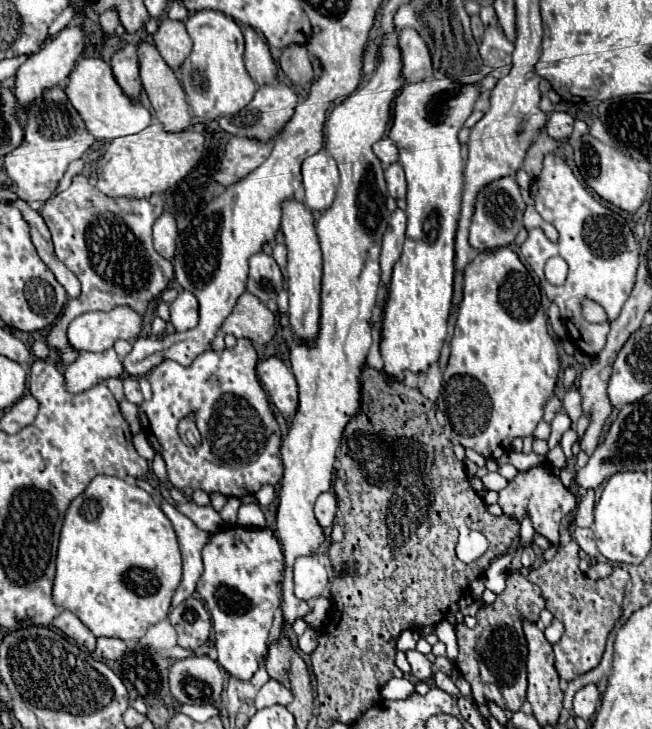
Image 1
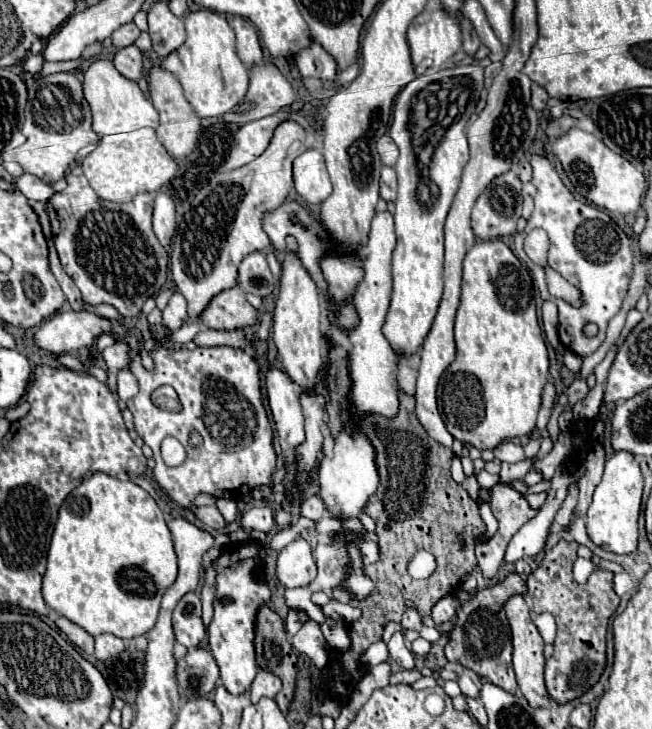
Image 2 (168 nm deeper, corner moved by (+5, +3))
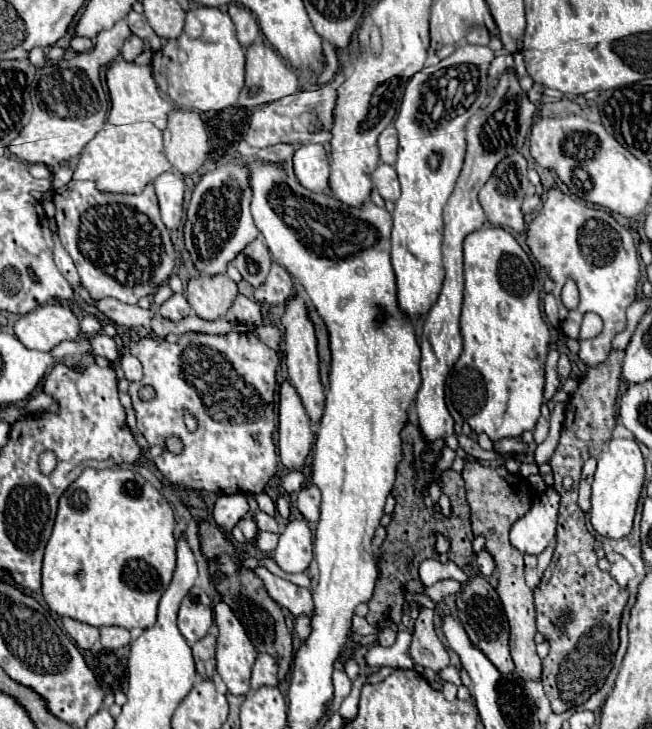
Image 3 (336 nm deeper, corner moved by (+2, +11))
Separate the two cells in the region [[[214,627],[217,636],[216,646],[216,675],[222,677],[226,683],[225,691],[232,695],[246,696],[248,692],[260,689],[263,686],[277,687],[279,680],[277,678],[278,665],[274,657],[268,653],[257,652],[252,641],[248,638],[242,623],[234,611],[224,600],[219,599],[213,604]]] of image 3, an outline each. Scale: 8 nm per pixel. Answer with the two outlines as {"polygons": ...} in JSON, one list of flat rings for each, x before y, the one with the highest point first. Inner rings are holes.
{"polygons":[[[219,599,213,604,214,627,217,636,216,646,216,675,222,677,222,681,226,683,225,691,232,693,232,695,246,696,251,692,251,673,257,657,257,649,254,647,252,641,248,638,242,623,234,611,227,605,224,600]],[[257,652,251,673,251,690,255,691,263,686,277,687,279,685,278,670,274,657,268,653]]]}

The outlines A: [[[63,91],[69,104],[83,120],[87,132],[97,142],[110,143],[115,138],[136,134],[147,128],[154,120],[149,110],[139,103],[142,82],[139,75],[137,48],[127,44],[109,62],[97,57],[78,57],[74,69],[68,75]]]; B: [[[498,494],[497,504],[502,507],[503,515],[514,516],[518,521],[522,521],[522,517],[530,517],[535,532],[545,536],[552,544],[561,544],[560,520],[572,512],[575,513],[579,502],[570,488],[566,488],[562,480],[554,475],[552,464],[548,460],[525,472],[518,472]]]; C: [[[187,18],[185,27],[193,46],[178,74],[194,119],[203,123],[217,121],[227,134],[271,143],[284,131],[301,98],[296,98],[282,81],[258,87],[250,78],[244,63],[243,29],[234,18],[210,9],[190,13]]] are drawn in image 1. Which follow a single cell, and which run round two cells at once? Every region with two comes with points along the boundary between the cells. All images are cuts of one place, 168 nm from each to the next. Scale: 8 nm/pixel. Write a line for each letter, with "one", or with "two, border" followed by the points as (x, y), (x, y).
A: two, border (108, 62), (117, 85), (132, 101), (138, 103)
B: one
C: two, border (259, 87), (251, 97), (251, 100), (241, 109), (216, 120)

